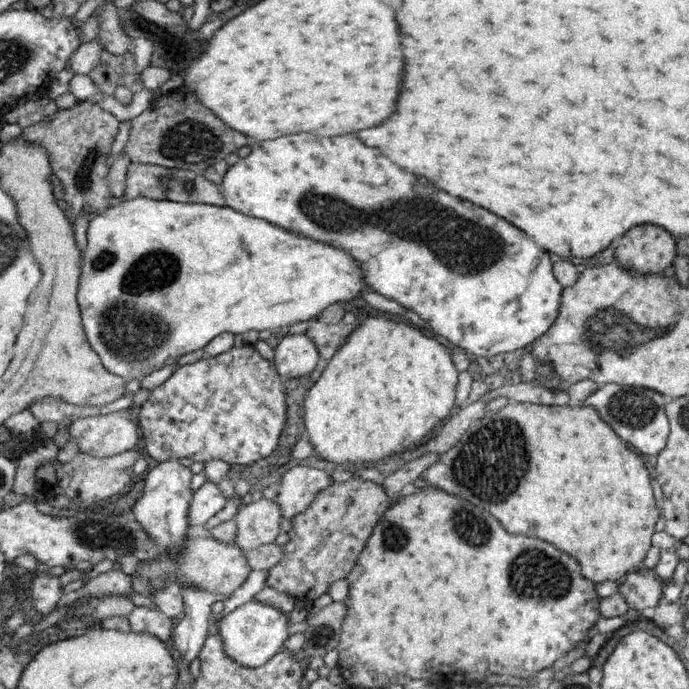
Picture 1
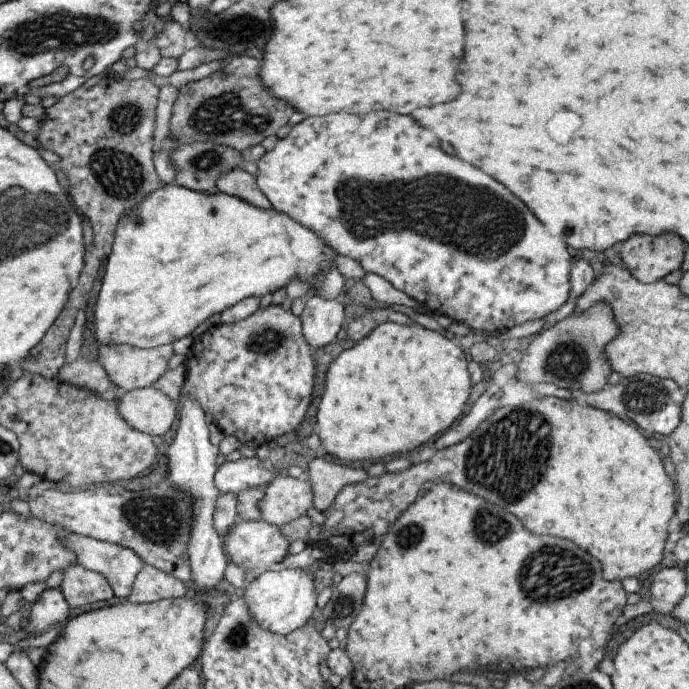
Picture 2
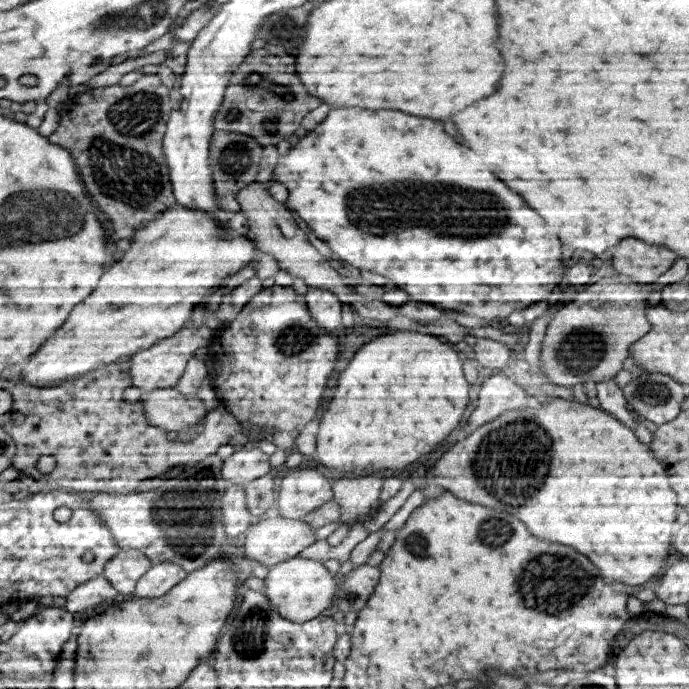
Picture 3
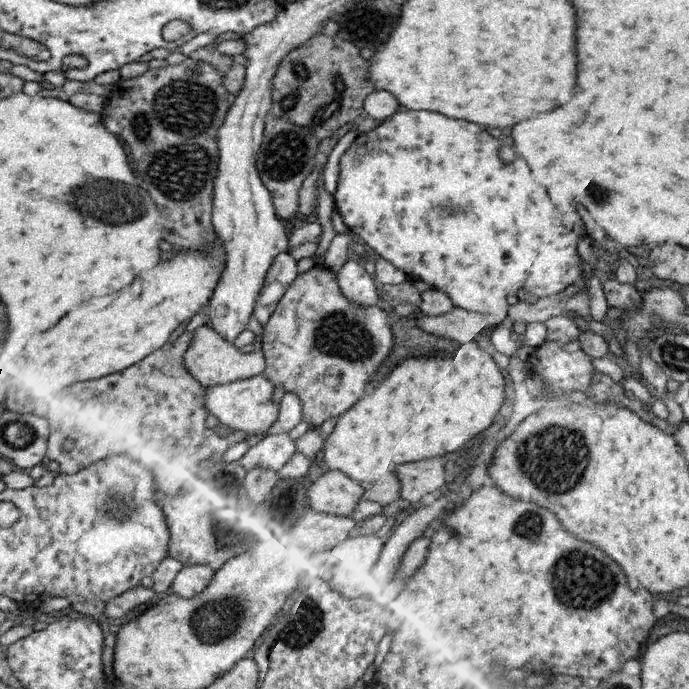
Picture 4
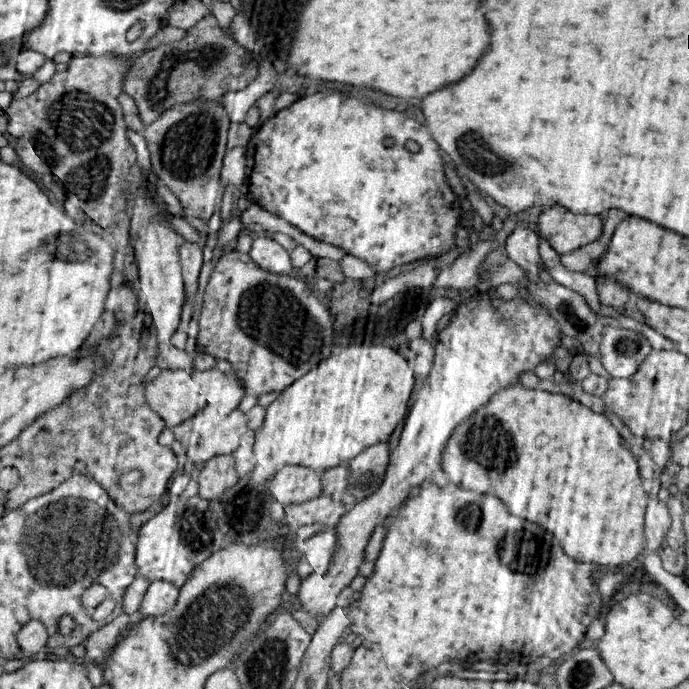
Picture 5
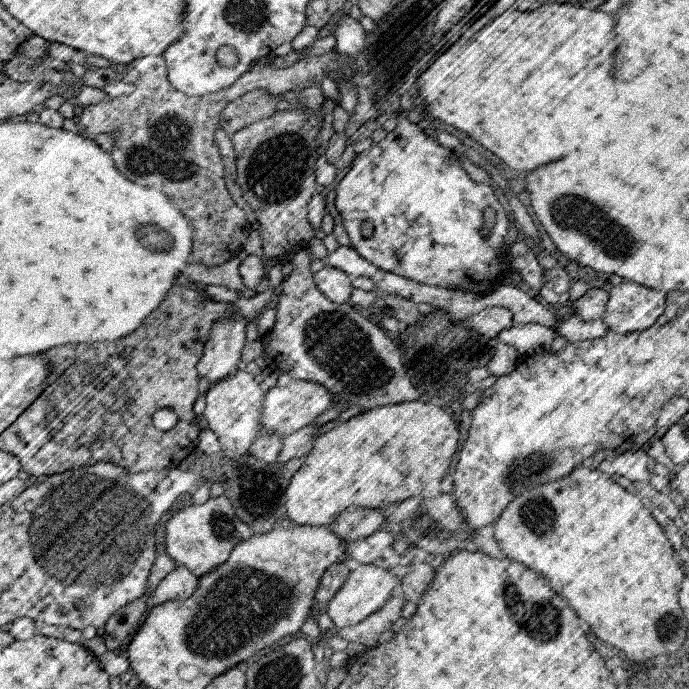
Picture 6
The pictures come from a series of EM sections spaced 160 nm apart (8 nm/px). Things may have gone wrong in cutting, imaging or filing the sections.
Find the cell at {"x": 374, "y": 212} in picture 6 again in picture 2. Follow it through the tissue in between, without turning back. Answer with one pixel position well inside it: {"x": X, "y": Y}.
{"x": 375, "y": 187}

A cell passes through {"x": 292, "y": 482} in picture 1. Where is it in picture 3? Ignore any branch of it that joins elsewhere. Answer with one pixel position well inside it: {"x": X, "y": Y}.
{"x": 356, "y": 496}

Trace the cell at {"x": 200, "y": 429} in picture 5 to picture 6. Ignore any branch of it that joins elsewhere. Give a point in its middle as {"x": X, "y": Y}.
{"x": 284, "y": 411}

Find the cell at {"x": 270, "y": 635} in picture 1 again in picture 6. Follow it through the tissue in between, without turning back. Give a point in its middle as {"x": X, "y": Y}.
{"x": 366, "y": 588}

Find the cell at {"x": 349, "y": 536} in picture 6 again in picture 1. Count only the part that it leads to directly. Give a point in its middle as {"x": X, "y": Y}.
{"x": 257, "y": 524}

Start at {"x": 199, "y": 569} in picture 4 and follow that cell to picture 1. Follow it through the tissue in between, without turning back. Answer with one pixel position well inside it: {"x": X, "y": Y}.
{"x": 142, "y": 621}

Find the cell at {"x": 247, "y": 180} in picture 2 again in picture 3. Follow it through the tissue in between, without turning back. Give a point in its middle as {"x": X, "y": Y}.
{"x": 272, "y": 231}

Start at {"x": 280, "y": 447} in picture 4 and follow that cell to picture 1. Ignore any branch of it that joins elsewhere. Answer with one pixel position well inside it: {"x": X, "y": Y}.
{"x": 205, "y": 502}

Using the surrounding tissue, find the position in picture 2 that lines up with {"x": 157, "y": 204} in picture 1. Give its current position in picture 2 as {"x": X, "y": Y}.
{"x": 180, "y": 183}

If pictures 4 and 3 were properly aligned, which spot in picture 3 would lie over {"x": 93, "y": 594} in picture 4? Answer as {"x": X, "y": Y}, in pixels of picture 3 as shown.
{"x": 66, "y": 598}

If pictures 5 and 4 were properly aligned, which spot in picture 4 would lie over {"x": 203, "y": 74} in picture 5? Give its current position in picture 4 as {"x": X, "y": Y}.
{"x": 322, "y": 78}

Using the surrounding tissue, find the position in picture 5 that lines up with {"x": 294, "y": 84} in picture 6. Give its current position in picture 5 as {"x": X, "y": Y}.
{"x": 201, "y": 55}

